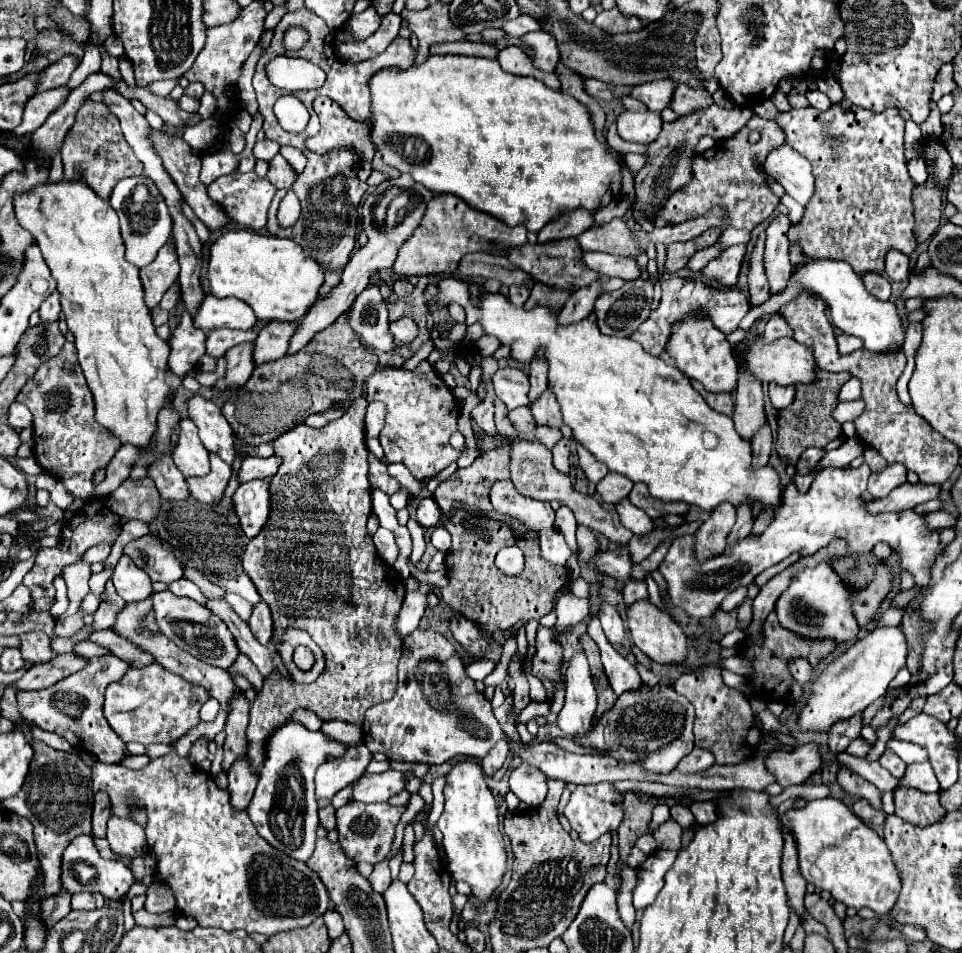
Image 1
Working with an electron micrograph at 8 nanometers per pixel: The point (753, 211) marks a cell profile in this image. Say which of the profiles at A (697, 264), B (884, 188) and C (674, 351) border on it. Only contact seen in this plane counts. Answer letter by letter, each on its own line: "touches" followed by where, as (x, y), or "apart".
A: apart
B: touches (782, 131)
C: apart

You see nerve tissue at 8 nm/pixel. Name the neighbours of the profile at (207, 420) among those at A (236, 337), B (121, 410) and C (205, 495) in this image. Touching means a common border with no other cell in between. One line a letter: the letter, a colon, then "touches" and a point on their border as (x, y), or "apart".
A: apart
B: apart
C: touches (220, 458)

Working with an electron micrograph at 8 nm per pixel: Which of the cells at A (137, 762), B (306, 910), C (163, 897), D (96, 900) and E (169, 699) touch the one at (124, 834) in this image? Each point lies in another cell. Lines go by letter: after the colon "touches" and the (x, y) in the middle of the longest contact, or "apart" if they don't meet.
A: apart
B: touches (145, 840)
C: apart
D: apart
E: apart

